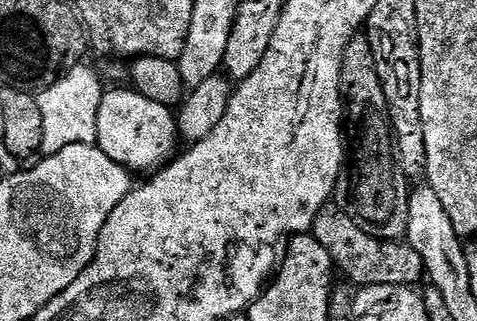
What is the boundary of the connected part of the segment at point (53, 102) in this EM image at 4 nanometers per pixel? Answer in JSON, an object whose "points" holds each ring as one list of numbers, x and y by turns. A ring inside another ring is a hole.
{"points":[[80,63,78,65,73,66,71,69,67,70,66,73,60,77,57,83,53,83,49,88,44,89,42,93,38,94,39,98,39,106,41,107,41,123,45,127,45,135,43,136,43,148,42,152,44,154,50,155,56,153,57,151,61,151,65,147,69,147,70,145,94,145,97,142,97,111,101,107,101,99,103,98,105,92,104,82,101,80,99,82,99,77,94,73,91,69,86,69,86,64]]}

